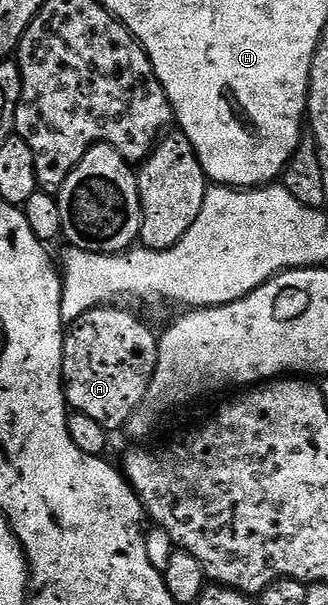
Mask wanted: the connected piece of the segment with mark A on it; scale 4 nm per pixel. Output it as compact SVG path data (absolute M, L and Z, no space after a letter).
M101 305L92 308L91 311L86 311L82 317L78 317L72 322L64 337L64 398L72 411L77 411L86 417L91 417L94 421L98 421L98 425L102 425L104 430L109 433L115 433L119 427L121 430L127 424L129 417L142 406L150 381L156 372L158 349L160 348L157 332L152 332L138 316L131 315L128 311L119 311L118 308L112 306L116 305Z

